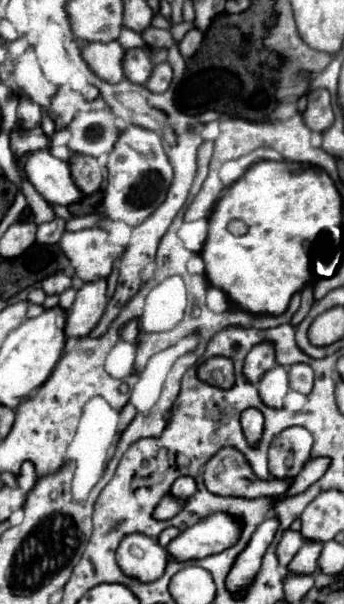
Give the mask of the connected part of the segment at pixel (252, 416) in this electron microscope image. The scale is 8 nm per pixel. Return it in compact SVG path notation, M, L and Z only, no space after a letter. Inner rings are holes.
M250 407L242 413L240 423L242 423L242 429L244 429L244 435L246 435L248 443L256 445L260 441L262 431L264 431L264 415L258 409Z

